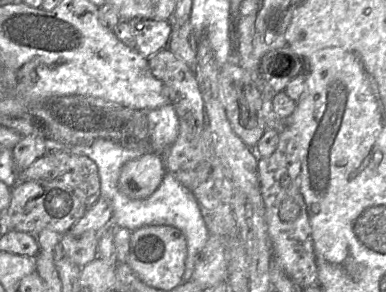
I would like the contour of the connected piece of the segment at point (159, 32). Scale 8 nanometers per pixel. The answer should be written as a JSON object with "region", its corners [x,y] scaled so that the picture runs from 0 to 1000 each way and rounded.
{"region":[[[352,58],[332,68],[352,168],[376,199],[389,199],[435,158],[448,86],[440,68],[396,68]]]}

